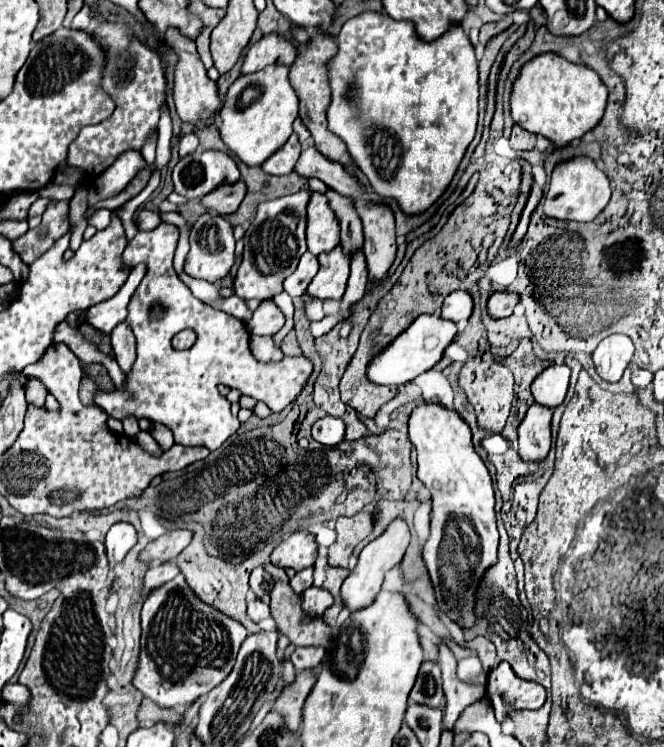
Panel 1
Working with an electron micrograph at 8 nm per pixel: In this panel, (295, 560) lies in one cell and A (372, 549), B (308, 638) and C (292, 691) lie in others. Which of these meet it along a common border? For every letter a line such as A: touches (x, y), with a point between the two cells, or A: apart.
A: apart
B: touches (277, 564)
C: apart

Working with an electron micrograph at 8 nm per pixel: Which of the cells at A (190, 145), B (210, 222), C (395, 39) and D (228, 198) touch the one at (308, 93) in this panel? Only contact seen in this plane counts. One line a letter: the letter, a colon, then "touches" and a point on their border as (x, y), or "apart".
A: apart
B: apart
C: touches (330, 104)
D: apart

